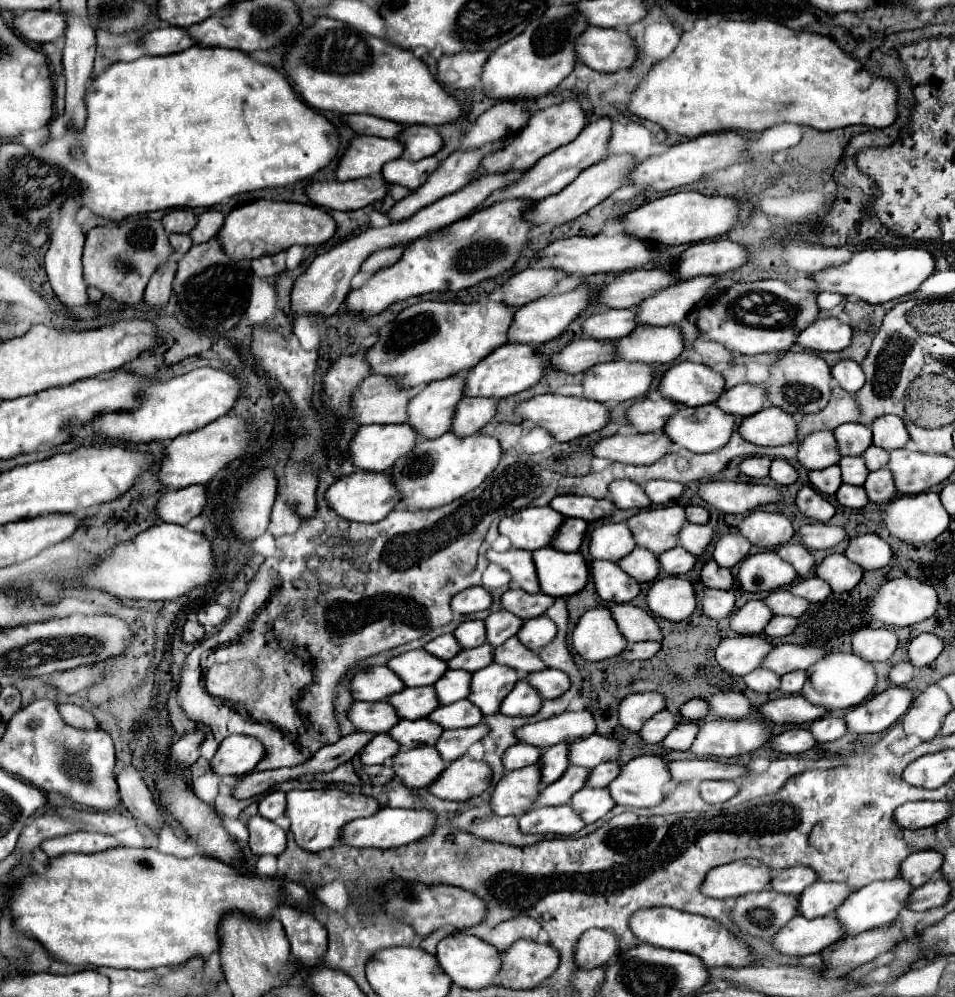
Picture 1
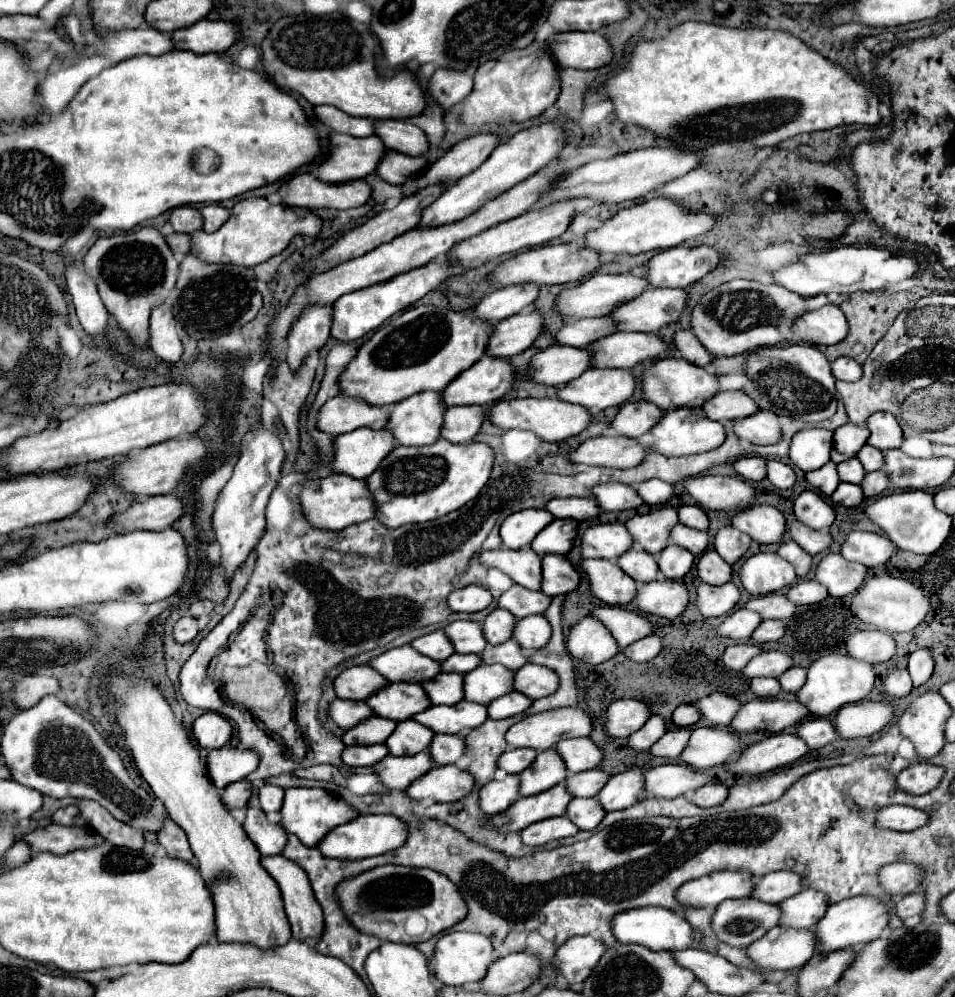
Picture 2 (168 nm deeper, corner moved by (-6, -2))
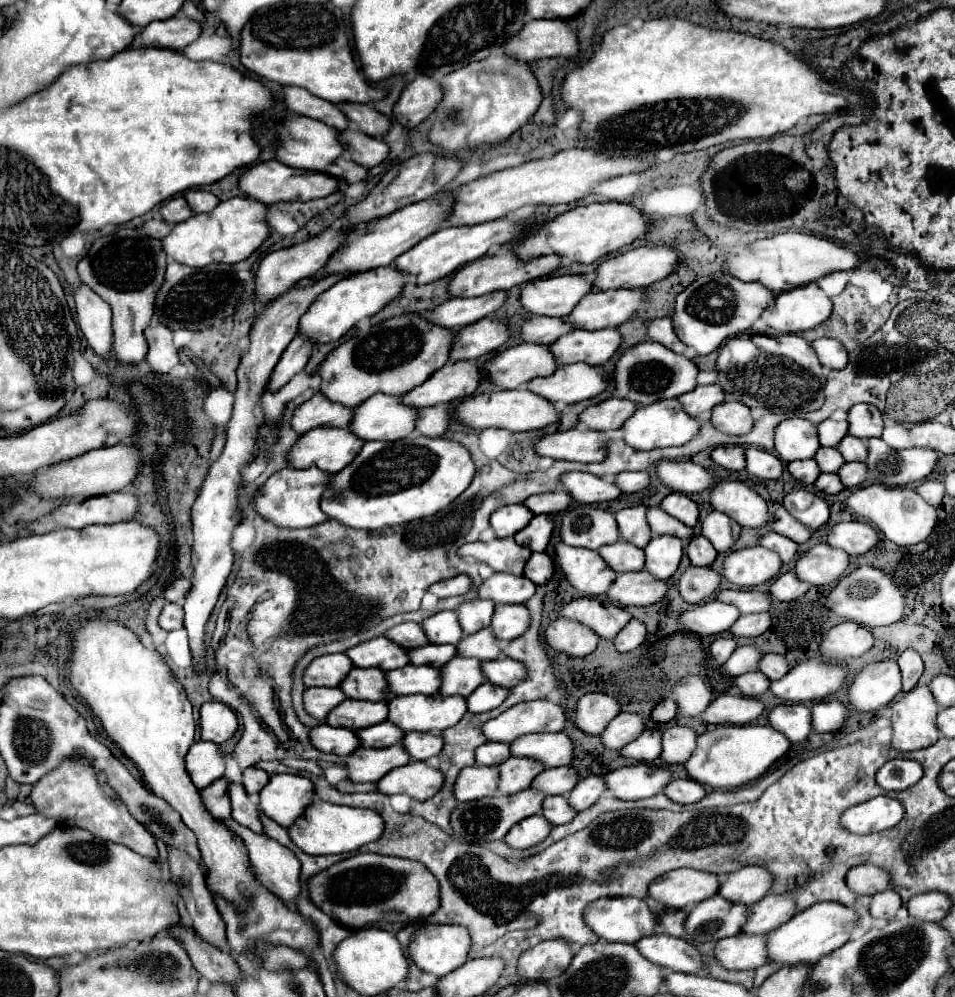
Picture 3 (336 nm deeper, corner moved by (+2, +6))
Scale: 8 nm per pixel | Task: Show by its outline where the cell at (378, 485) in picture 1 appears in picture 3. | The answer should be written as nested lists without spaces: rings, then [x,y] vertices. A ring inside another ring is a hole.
[[[287,467],[267,479],[267,483],[255,495],[255,507],[259,515],[263,515],[265,519],[269,519],[279,527],[291,527],[291,529],[313,527],[329,519],[319,507],[319,501],[329,487],[331,487],[331,475],[327,471],[321,471],[317,467],[309,469]]]

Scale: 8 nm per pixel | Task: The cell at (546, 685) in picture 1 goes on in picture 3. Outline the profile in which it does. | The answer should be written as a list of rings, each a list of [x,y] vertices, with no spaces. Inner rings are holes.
[[[509,657],[483,663],[485,679],[493,685],[501,685],[507,689],[513,689],[515,685],[519,685],[519,681],[523,681],[523,673],[527,673],[527,669],[523,669],[519,661],[509,659]]]

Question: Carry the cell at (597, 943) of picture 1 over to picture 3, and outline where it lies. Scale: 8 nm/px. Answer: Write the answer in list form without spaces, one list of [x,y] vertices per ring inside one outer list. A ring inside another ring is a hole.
[[[565,939],[541,941],[519,957],[519,975],[523,979],[551,981],[561,977],[563,969],[571,965],[573,957],[575,951],[569,941]]]

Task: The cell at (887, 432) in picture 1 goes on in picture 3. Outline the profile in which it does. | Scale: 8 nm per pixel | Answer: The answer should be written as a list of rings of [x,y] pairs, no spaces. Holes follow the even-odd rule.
[[[859,403],[849,411],[849,435],[859,439],[881,437],[883,433],[883,415],[875,405]]]

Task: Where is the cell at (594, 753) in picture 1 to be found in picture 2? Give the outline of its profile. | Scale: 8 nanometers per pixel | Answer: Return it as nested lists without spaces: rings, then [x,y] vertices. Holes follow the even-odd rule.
[[[589,737],[563,739],[563,741],[555,743],[553,749],[561,755],[567,771],[571,771],[571,773],[595,769],[599,765],[599,761],[603,761],[603,751]]]

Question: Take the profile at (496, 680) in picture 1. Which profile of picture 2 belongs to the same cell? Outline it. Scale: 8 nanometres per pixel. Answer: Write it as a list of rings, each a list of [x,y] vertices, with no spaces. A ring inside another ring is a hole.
[[[485,665],[463,675],[463,693],[467,701],[489,705],[493,699],[513,691],[511,689],[513,671],[503,665]]]

